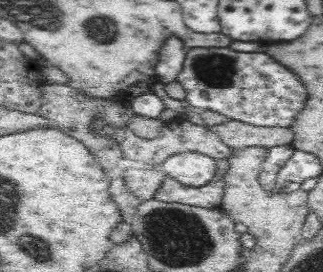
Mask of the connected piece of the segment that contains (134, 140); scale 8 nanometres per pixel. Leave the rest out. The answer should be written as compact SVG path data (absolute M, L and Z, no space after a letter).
M100 117L94 119L90 127L92 127L92 131L96 135L108 137L108 139L119 143L124 155L128 155L134 161L142 161L146 165L160 165L167 157L180 152L205 153L215 160L227 160L233 153L233 150L226 147L224 142L218 137L218 134L210 127L202 127L202 125L196 125L188 120L168 123L168 125L163 126L161 134L155 138L142 137L134 133L129 126L114 127L110 121L106 123Z

